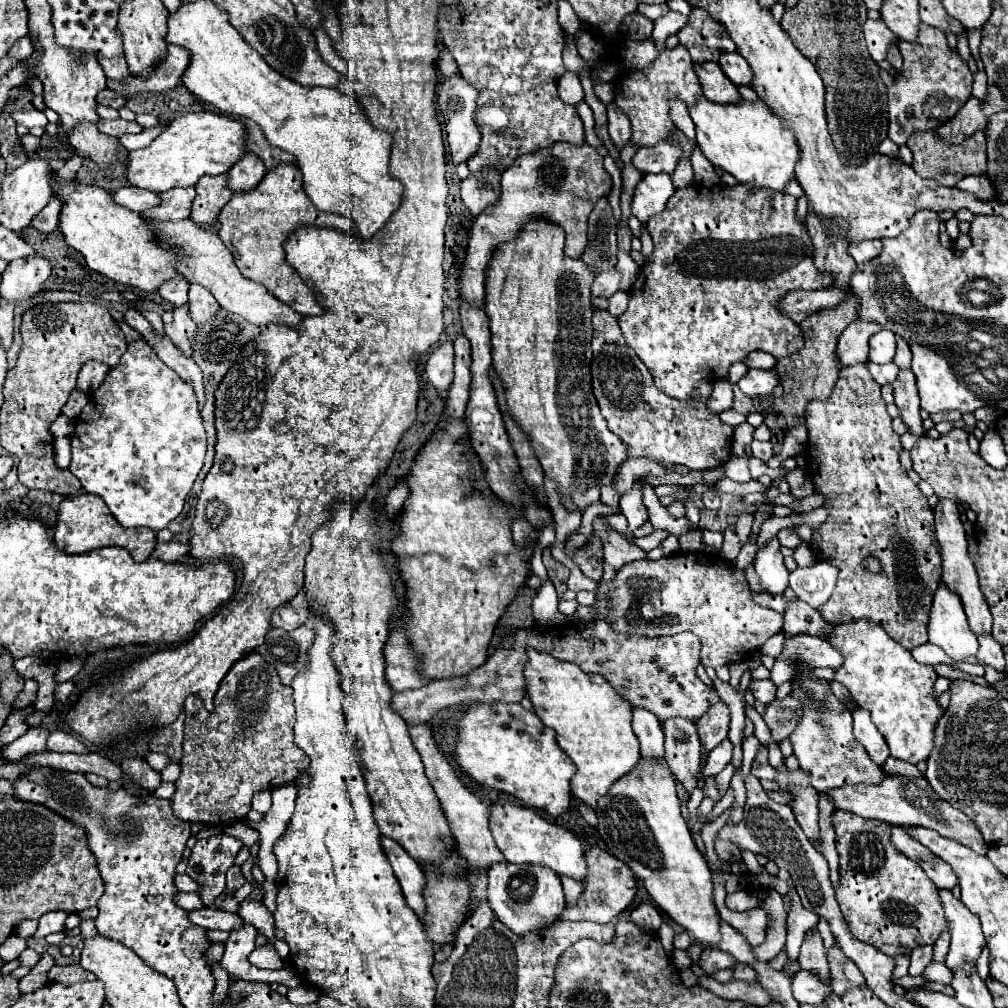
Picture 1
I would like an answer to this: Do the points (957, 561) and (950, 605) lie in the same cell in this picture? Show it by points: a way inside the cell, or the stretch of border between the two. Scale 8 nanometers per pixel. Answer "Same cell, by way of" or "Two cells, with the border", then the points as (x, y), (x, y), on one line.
Two cells, with the border (942, 582), (952, 592), (959, 595), (969, 627), (978, 636)

